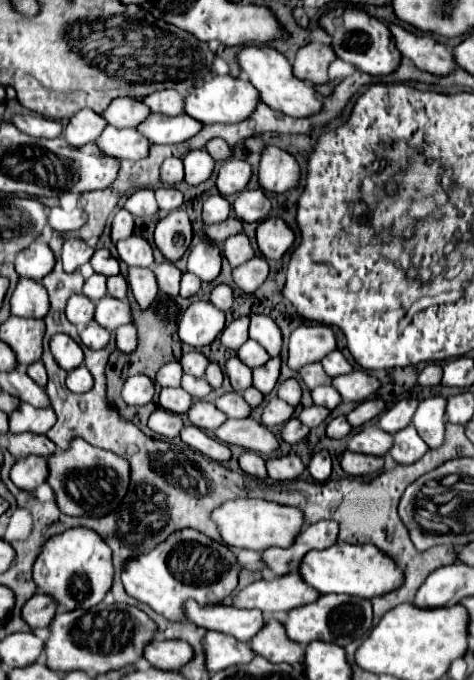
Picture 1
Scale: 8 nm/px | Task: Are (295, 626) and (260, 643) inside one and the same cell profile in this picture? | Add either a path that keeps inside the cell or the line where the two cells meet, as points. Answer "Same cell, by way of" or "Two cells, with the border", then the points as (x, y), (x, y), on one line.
Two cells, with the border (282, 621), (287, 637), (295, 641), (295, 643), (299, 643), (299, 645), (304, 646)

